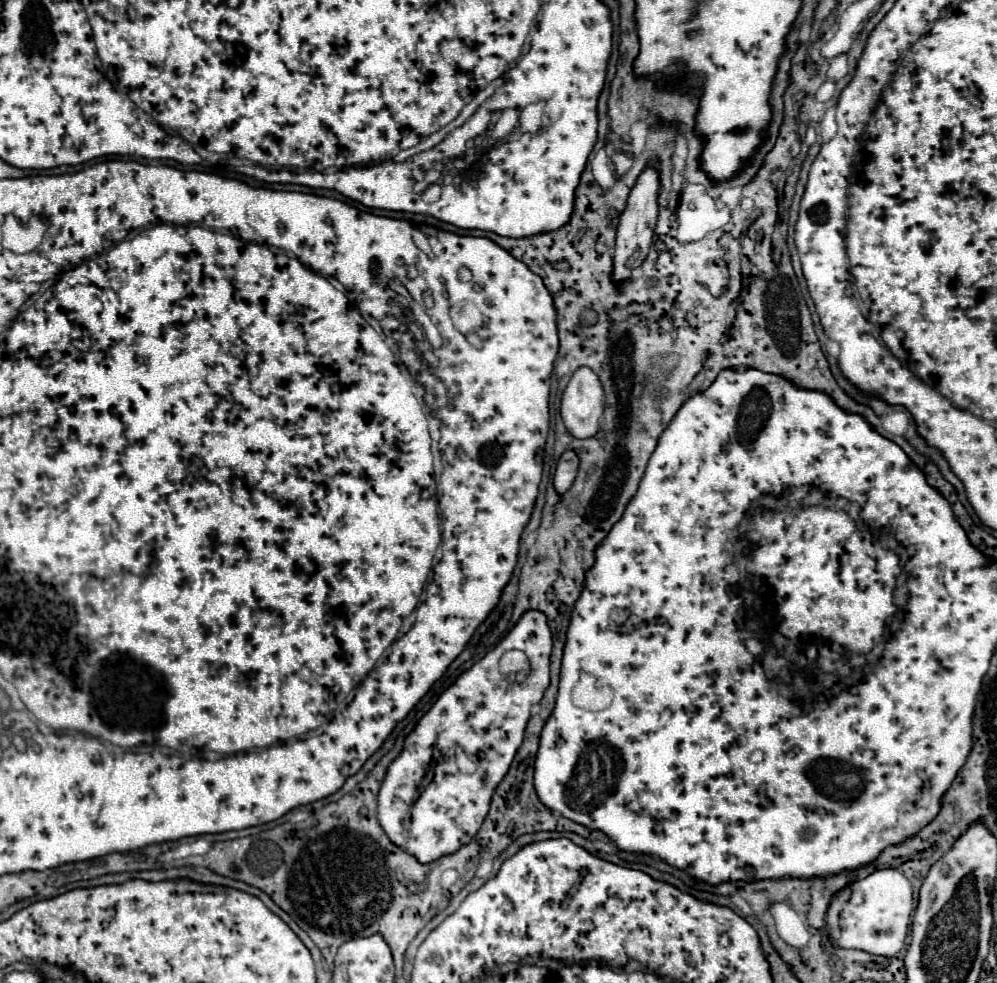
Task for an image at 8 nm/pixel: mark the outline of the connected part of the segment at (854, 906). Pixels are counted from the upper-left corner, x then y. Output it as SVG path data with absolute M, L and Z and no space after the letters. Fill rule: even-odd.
M876 870L870 876L850 884L834 896L834 902L826 914L828 934L836 946L856 948L878 956L894 956L903 948L912 914L912 884L910 880L894 870Z

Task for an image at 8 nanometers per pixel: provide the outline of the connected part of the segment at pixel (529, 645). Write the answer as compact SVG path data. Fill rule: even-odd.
M528 610L522 614L518 624L508 632L508 636L490 650L482 660L478 660L470 670L462 672L450 688L442 692L442 696L436 700L436 704L418 720L414 730L406 736L402 752L396 756L396 760L388 766L386 776L380 784L378 792L378 822L390 842L394 842L398 848L414 856L420 864L430 864L442 856L450 856L458 852L464 844L470 844L472 838L478 834L480 826L484 824L490 802L494 796L496 786L506 776L516 750L522 746L524 730L530 720L530 708L538 704L550 684L550 652L552 652L552 632L546 620L546 614L540 610ZM508 650L522 650L526 652L530 660L530 674L524 682L508 682L500 670L498 662ZM456 746L462 746L464 750L472 752L484 752L484 760L480 760L478 770L474 774L462 774L454 762L454 750Z

